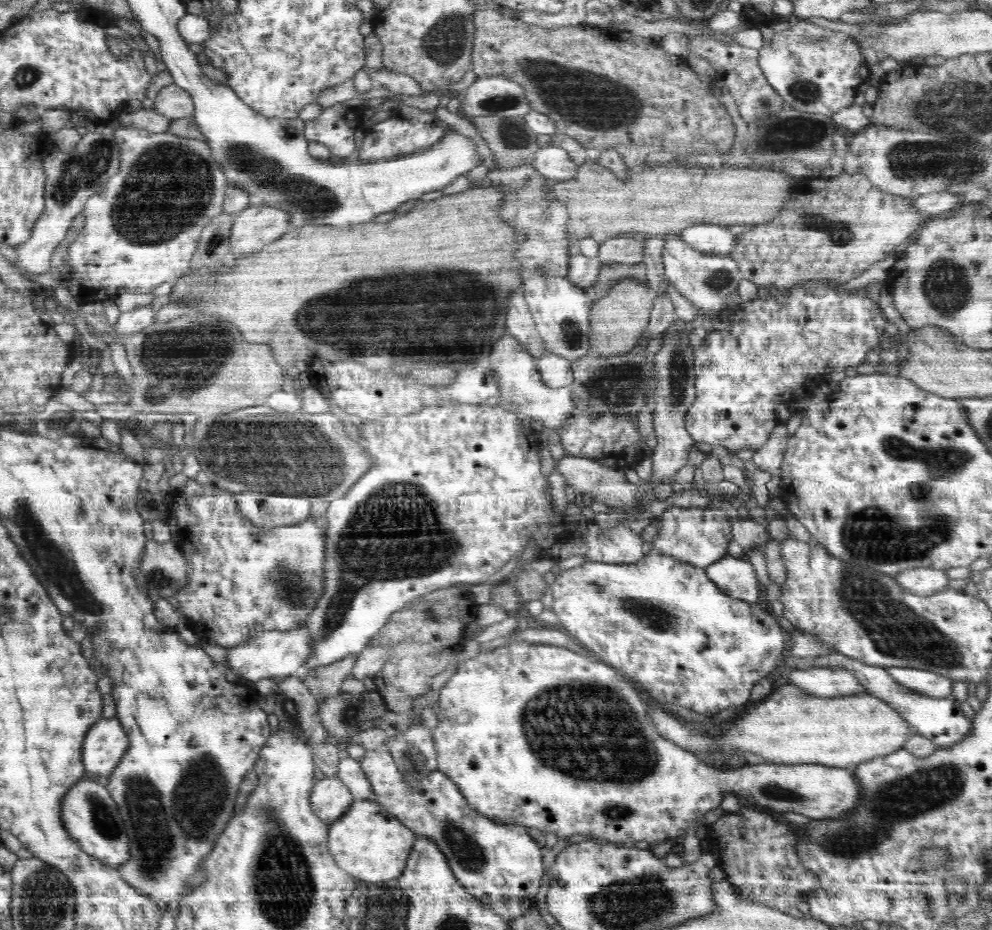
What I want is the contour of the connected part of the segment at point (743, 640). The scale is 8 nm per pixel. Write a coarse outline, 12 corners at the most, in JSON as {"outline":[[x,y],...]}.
{"outline":[[654,549],[560,572],[560,626],[660,703],[746,704],[785,658],[826,656],[936,749],[951,697],[790,633]]}

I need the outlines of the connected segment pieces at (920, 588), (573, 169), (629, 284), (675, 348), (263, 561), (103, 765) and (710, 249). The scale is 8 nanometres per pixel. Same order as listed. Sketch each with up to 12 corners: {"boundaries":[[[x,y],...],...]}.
{"boundaries":[[[902,570],[896,582],[918,596],[931,596],[948,586],[946,570]],[[552,144],[540,148],[532,163],[542,177],[572,180],[577,165]],[[620,279],[594,299],[589,352],[632,350],[647,329],[654,295]],[[690,322],[653,352],[656,390],[647,484],[673,484],[694,440]],[[189,479],[178,594],[225,648],[306,622],[326,525],[266,530]],[[116,717],[82,745],[85,775],[109,776],[129,746]],[[694,224],[675,242],[702,254],[726,255],[736,236],[728,226]]]}

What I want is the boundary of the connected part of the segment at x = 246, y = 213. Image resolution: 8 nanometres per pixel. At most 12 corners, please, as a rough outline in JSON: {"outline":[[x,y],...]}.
{"outline":[[265,204],[239,211],[230,231],[234,260],[260,252],[291,224]]}

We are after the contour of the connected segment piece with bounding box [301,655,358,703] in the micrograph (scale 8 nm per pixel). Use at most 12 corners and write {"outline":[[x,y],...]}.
{"outline":[[358,655],[315,668],[301,678],[320,703],[342,693]]}

